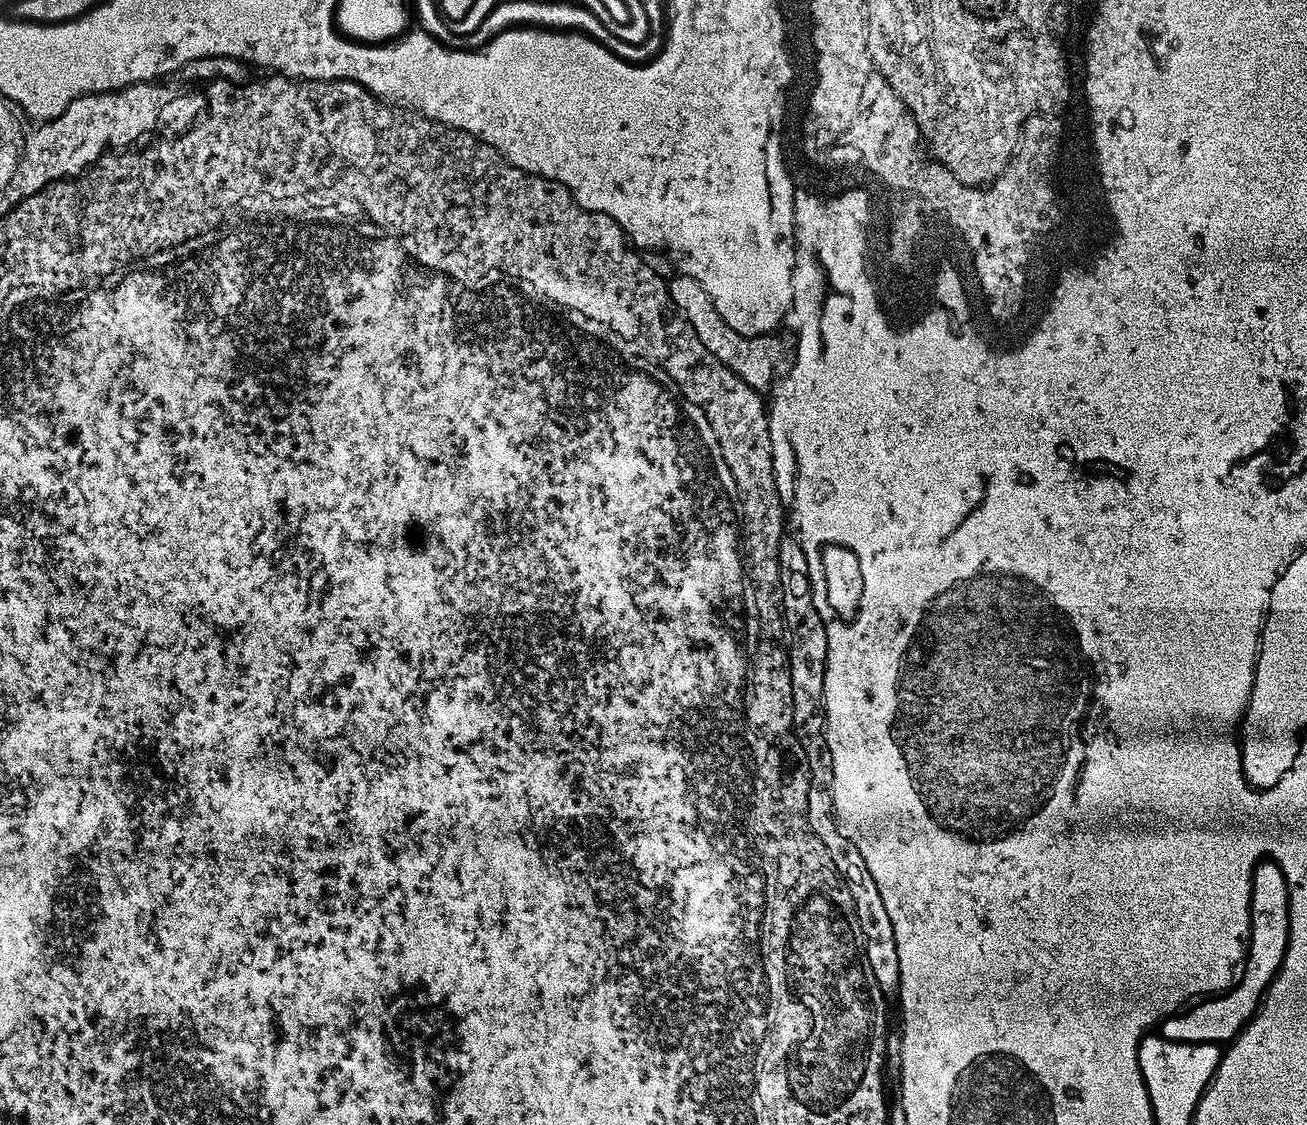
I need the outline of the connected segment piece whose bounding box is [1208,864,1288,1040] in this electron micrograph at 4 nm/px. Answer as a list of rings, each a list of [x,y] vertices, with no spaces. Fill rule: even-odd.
[[[1266,864],[1256,872],[1256,880],[1252,880],[1252,886],[1248,886],[1246,890],[1246,930],[1244,930],[1244,972],[1236,972],[1236,980],[1232,980],[1232,988],[1218,988],[1218,998],[1208,998],[1208,1000],[1218,1000],[1214,1006],[1218,1006],[1214,1010],[1214,1020],[1210,1020],[1210,1038],[1208,1040],[1220,1040],[1220,1038],[1228,1038],[1242,1022],[1244,1018],[1250,1014],[1254,1002],[1260,996],[1260,988],[1266,984],[1266,980],[1270,978],[1270,972],[1278,966],[1282,950],[1286,946],[1286,936],[1288,936],[1288,924],[1286,924],[1286,892],[1284,892],[1284,882],[1280,872]]]

